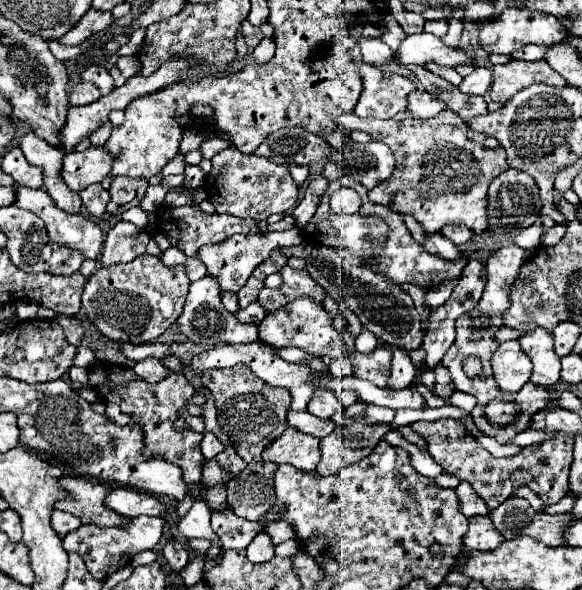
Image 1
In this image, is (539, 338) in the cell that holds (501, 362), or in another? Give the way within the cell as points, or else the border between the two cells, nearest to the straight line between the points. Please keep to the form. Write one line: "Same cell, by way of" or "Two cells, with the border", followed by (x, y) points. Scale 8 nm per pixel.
Two cells, with the border (516, 340), (520, 344), (522, 351), (532, 360), (533, 369), (529, 382)

